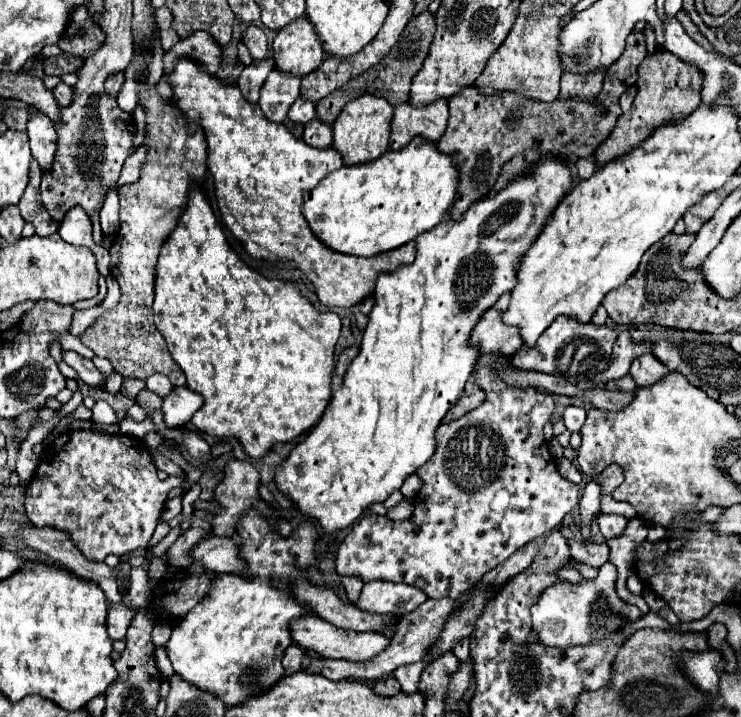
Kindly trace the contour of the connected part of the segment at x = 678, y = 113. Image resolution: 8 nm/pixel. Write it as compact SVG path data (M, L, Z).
M658 50L652 56L644 58L644 62L638 68L638 94L634 98L634 104L630 108L630 112L626 112L624 116L618 118L618 124L614 128L614 132L608 136L608 140L604 140L596 152L596 168L616 160L618 156L632 152L634 148L638 148L638 144L642 144L656 128L670 124L670 122L678 122L684 116L690 116L694 112L694 108L698 108L700 104L700 88L702 88L702 74L692 68L690 64L682 64L672 52L668 50Z

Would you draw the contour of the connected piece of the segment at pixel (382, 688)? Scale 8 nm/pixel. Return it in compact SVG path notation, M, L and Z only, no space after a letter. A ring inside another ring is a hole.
M386 676L386 678L378 680L376 686L374 686L374 692L380 694L380 696L394 696L394 694L398 694L400 690L402 690L402 688L400 688L400 682L398 682L394 676Z

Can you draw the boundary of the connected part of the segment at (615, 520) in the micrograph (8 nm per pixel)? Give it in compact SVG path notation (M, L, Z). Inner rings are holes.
M600 512L596 516L596 524L598 524L598 528L600 528L600 532L604 534L606 540L618 536L626 528L626 522L628 520L624 516L620 516L620 514L604 514L604 512Z

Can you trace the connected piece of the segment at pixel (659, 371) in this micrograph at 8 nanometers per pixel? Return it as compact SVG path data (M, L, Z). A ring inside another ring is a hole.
M638 356L630 366L630 376L642 388L656 384L666 374L670 374L670 370L662 364L658 364L658 360L654 360L654 356Z

